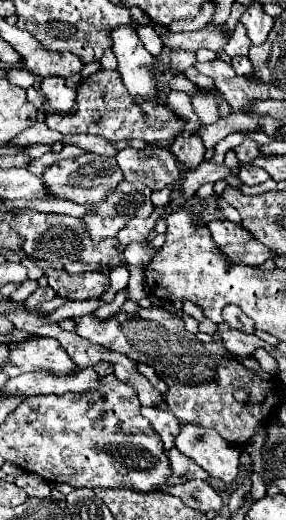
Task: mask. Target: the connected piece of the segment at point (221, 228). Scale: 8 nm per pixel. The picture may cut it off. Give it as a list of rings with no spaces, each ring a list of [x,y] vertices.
[[[213,219],[207,227],[209,227],[211,237],[217,245],[229,245],[229,243],[245,245],[253,239],[253,235],[245,227],[235,225],[229,219]]]

